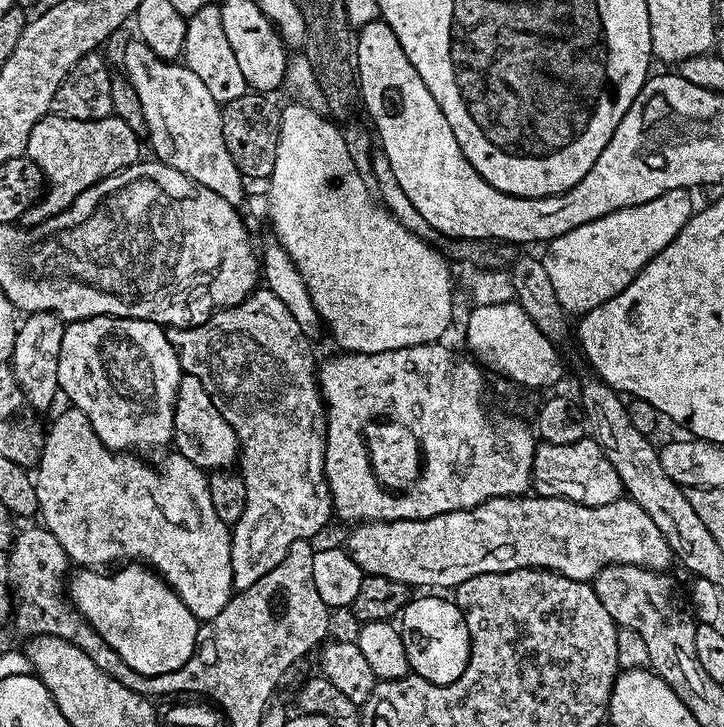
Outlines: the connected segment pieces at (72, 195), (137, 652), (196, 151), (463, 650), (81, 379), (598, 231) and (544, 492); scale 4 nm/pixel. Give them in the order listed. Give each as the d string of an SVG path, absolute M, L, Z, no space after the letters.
M55 114L43 116L34 130L30 130L26 155L44 172L47 188L36 205L26 210L23 223L33 226L59 212L65 212L78 198L78 194L105 180L107 176L113 176L115 172L137 163L141 159L140 140L138 133L130 130L130 126L126 126L126 122L122 122L115 114L101 120L75 120Z
M130 562L116 571L120 570L121 572L116 572L113 576L103 576L105 573L100 570L77 571L80 573L78 573L76 577L73 575L70 580L70 599L72 603L75 604L76 609L82 613L84 619L88 621L88 624L92 629L95 630L117 654L119 654L122 658L122 662L126 662L126 666L130 666L134 670L138 670L138 674L161 676L162 674L170 674L174 670L178 670L187 662L187 660L192 656L192 653L196 650L196 645L200 638L201 621L197 620L196 616L190 612L186 605L184 605L184 599L176 593L176 589L170 587L170 585L161 579L155 571L149 570L143 563Z
M136 38L133 41L124 52L122 72L134 86L138 102L142 102L146 140L148 136L152 143L151 155L159 163L206 186L206 190L214 190L214 194L226 198L226 202L243 205L246 180L240 175L234 158L230 158L224 141L221 105L184 62L163 60L143 40Z
M420 594L409 599L402 613L402 635L409 669L431 684L449 684L464 673L470 658L470 634L466 630L464 611L455 599L443 600L440 594Z
M95 316L89 320L74 320L65 327L62 334L62 350L58 354L58 382L60 391L66 397L69 396L71 407L82 410L86 418L90 418L90 424L94 426L94 432L98 434L100 441L107 448L121 454L145 454L151 448L164 448L168 443L173 443L176 427L174 426L174 410L176 409L176 399L180 389L180 377L182 369L180 359L174 350L169 333L163 327L149 320L135 320L125 316Z
M686 188L670 190L658 198L633 208L623 208L614 214L606 214L594 222L586 222L586 226L578 226L578 230L570 230L570 234L562 234L562 238L549 240L542 252L546 266L546 274L550 274L550 283L554 285L554 294L558 294L558 302L569 314L583 314L602 306L610 298L614 298L634 277L654 259L655 256L686 226L694 211L693 193Z
M585 438L578 442L570 442L566 446L557 444L537 443L532 467L532 488L538 496L557 496L582 506L606 506L610 502L621 499L624 487L618 478L618 470L610 466L610 458L598 447L595 440Z

